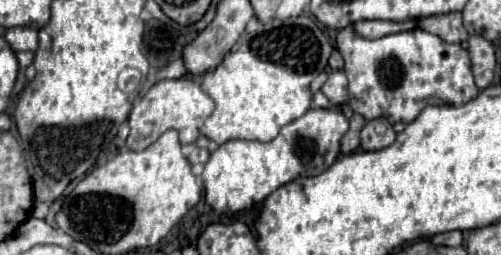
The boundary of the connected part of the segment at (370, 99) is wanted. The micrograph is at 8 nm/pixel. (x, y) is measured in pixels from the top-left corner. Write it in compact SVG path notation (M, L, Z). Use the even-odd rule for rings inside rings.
M347 25L337 33L335 41L337 51L345 61L345 75L349 79L349 105L367 121L387 117L391 123L411 123L429 105L465 105L465 101L471 101L479 93L471 73L469 51L461 43L447 43L419 27L395 35L385 35L381 39L365 39L355 31L353 25Z

